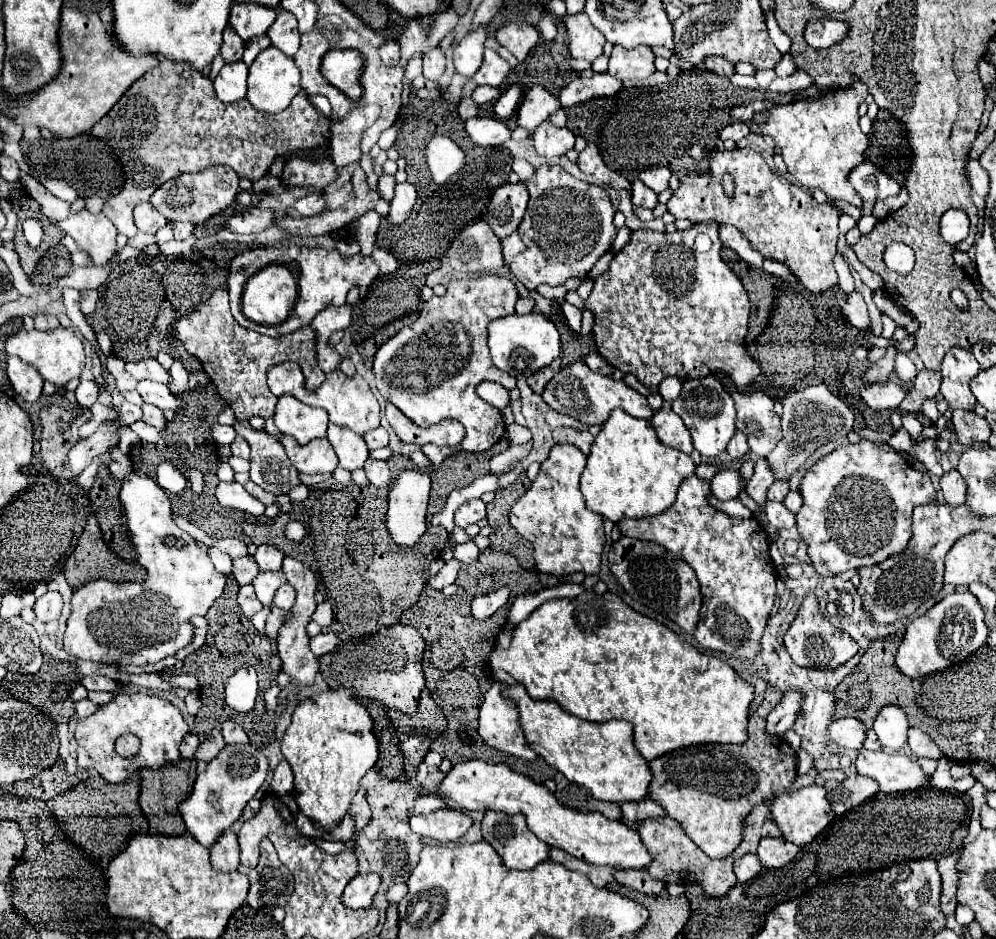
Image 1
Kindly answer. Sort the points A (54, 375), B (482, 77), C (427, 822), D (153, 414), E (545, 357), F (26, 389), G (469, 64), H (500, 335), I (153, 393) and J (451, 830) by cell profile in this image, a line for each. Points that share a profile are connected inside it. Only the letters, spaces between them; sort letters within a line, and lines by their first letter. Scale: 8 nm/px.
A
B
C J
D
E H
F
G
I

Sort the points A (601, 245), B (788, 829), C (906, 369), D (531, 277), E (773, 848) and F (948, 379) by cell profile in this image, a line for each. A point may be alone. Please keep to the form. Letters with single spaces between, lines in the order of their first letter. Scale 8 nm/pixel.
A D
B
C
E
F

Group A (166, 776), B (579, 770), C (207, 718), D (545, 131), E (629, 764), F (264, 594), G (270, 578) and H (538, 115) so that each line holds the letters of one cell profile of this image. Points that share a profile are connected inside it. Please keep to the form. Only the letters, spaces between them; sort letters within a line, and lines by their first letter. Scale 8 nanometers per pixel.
A
B E
C
D
F G
H

